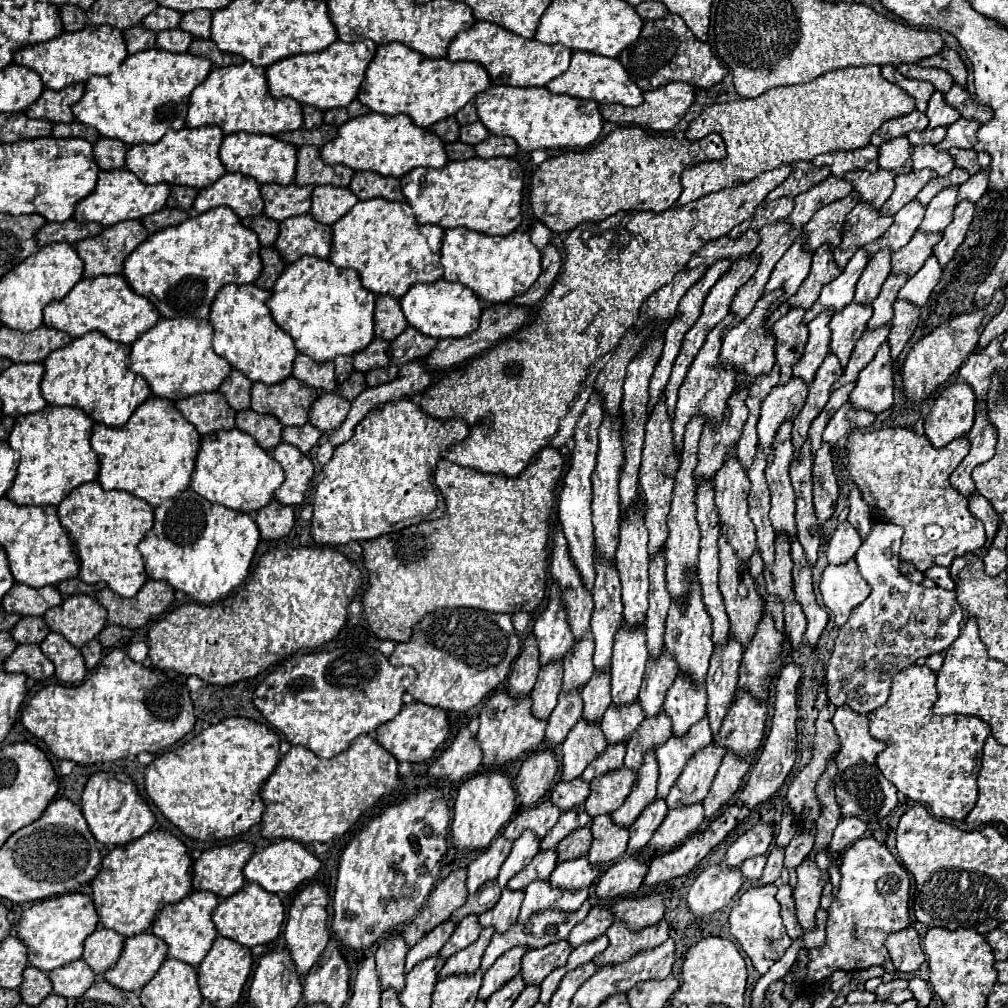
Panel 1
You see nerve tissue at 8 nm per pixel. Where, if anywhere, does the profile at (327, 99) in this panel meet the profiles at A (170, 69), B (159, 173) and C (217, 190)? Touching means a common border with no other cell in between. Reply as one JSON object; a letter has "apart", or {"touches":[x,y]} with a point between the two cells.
{"A":"apart","B":"apart","C":"apart"}

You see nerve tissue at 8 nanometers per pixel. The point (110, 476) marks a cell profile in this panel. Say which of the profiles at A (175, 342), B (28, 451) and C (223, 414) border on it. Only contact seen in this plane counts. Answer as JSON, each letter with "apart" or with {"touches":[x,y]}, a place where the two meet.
{"A":{"touches":[162,397]},"B":{"touches":[94,451]},"C":{"touches":[186,419]}}

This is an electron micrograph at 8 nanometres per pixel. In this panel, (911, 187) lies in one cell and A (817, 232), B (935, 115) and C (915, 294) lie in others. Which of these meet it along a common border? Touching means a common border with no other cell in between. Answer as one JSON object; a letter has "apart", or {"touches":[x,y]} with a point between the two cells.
{"A":"apart","B":"apart","C":"apart"}

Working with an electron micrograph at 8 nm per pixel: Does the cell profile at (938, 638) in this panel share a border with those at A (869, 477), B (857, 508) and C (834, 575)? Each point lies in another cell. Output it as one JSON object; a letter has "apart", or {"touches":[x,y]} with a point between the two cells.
{"A":{"touches":[902,535]},"B":{"touches":[869,532]},"C":{"touches":[865,598]}}

